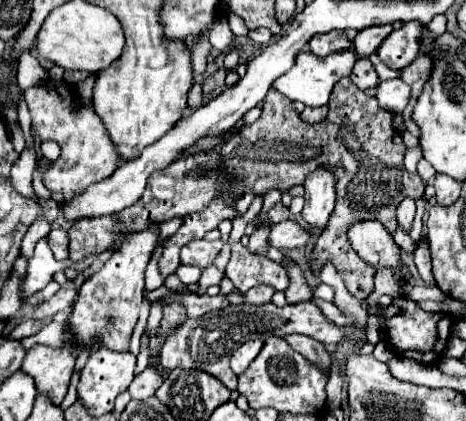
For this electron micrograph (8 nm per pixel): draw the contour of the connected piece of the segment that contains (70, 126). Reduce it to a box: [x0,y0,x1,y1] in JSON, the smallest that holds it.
[25,81,121,199]

